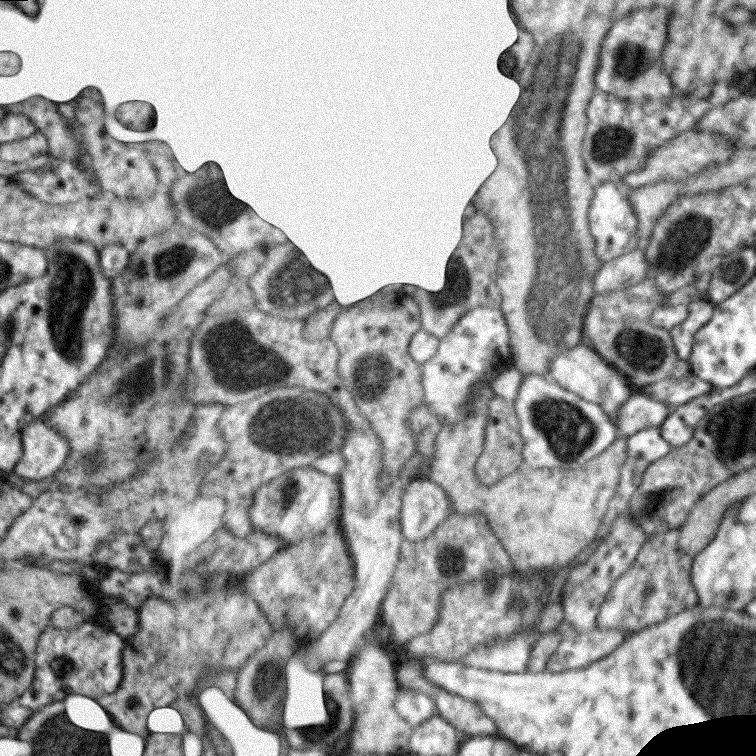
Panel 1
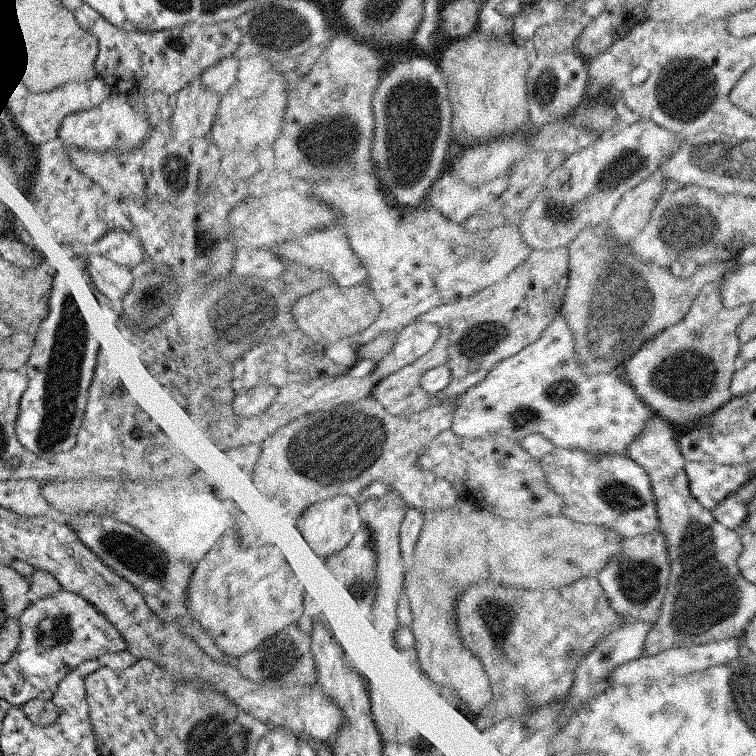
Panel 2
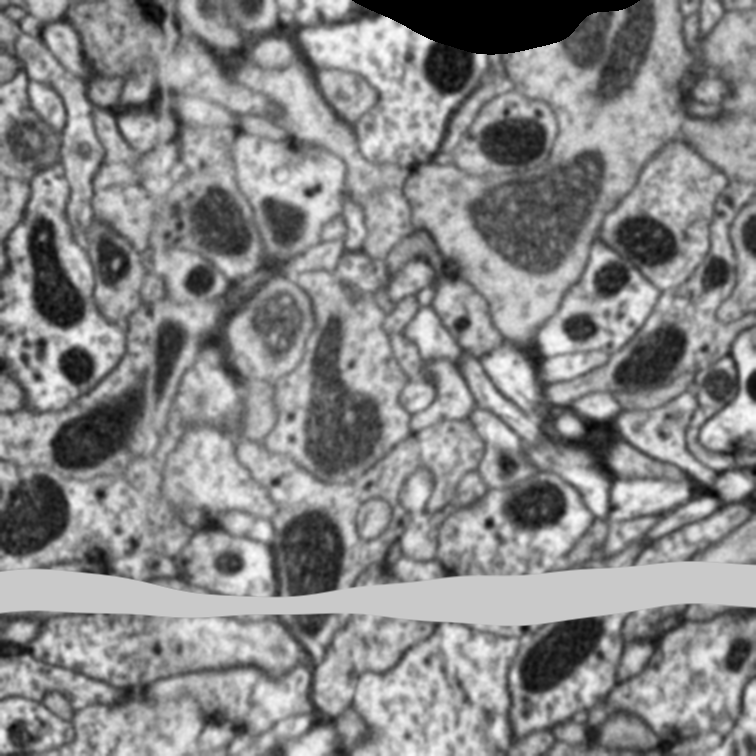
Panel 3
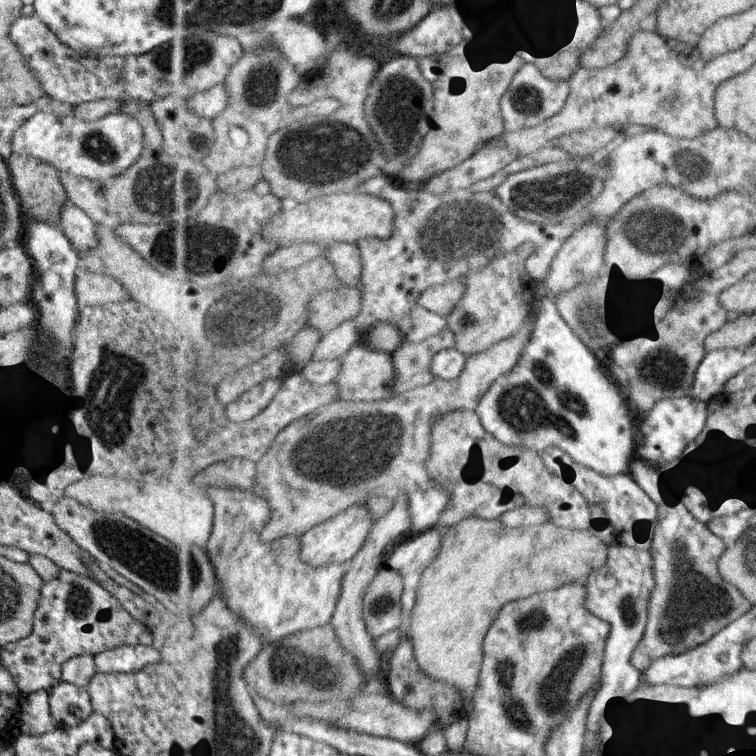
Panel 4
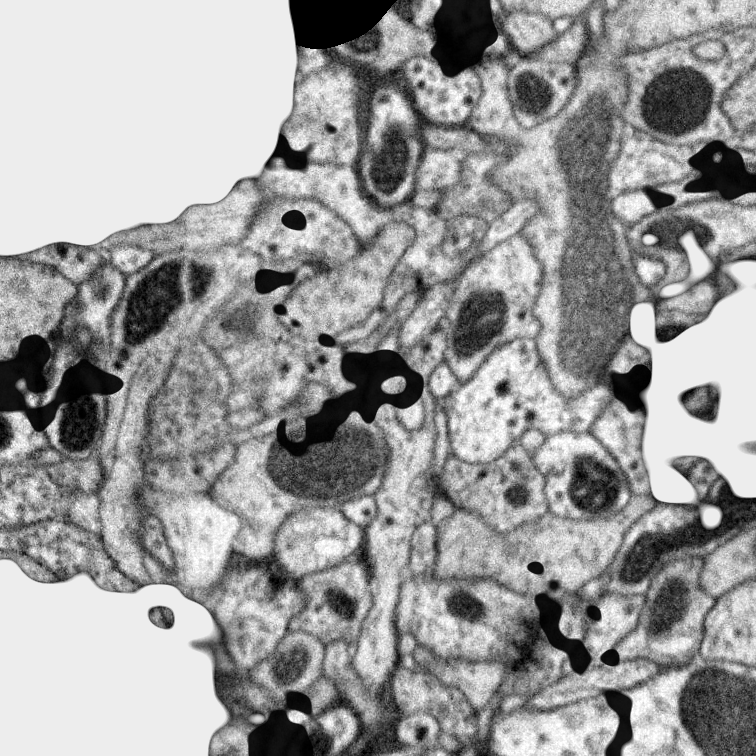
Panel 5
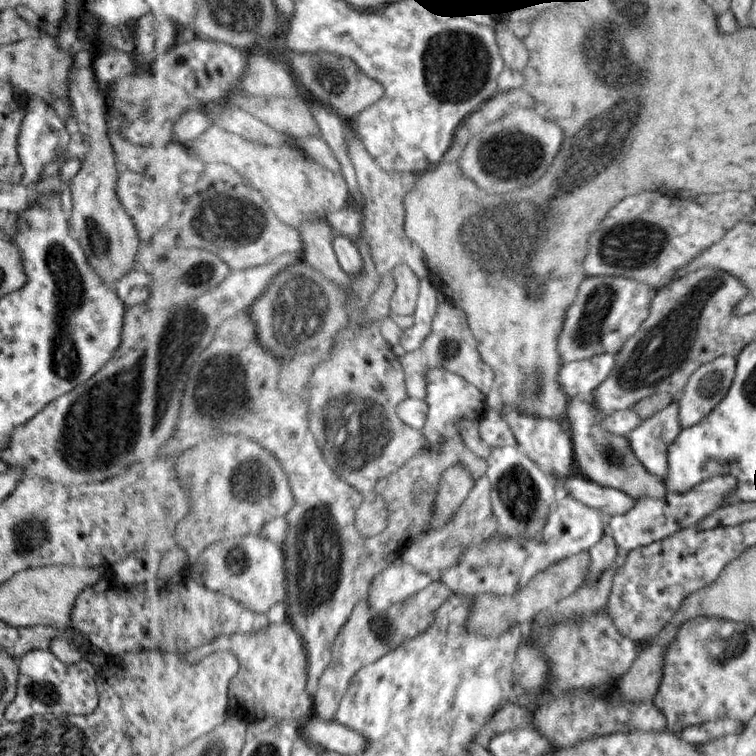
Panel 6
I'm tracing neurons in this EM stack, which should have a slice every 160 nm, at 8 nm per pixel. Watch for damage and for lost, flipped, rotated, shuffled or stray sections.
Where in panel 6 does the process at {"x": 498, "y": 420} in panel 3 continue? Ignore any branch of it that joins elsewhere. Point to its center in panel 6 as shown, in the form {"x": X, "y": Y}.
{"x": 522, "y": 490}

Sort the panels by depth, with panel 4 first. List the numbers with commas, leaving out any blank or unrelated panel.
4, 2, 5, 1, 6, 3

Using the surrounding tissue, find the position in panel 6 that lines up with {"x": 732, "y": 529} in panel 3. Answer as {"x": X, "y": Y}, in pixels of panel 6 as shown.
{"x": 725, "y": 548}

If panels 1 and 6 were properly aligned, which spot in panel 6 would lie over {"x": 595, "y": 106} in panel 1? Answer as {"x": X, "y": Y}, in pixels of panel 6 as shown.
{"x": 611, "y": 207}

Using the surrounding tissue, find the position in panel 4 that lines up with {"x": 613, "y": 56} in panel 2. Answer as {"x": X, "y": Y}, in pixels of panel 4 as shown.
{"x": 600, "y": 64}

